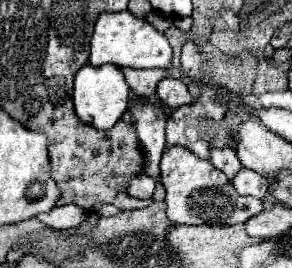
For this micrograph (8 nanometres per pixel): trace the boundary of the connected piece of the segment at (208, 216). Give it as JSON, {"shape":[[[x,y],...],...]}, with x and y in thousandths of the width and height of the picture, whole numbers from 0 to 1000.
{"shape":[[[586,545],[558,567],[551,590],[551,679],[572,709],[572,813],[599,836],[743,836],[743,843],[798,843],[832,836],[880,791],[894,791],[908,769],[894,746],[866,731],[818,731],[791,687],[791,672],[716,597],[661,582],[627,545]]]}

